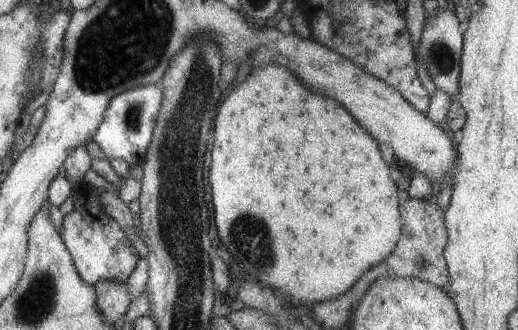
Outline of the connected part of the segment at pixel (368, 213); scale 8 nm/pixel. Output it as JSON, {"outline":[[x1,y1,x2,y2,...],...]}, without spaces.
{"outline":[[267,64,262,68,253,68,242,83,229,87,224,92,213,118,213,143,207,179,213,191,211,203,216,233,233,257,233,267,249,281,270,287,281,296,293,296,297,301,307,305,335,299,345,293,367,269,371,269,377,261,391,253,399,239,402,221,398,210,397,187,389,176,388,165,385,165,377,150,378,144,338,101,313,95,291,75,290,71,287,71,286,67]]}

